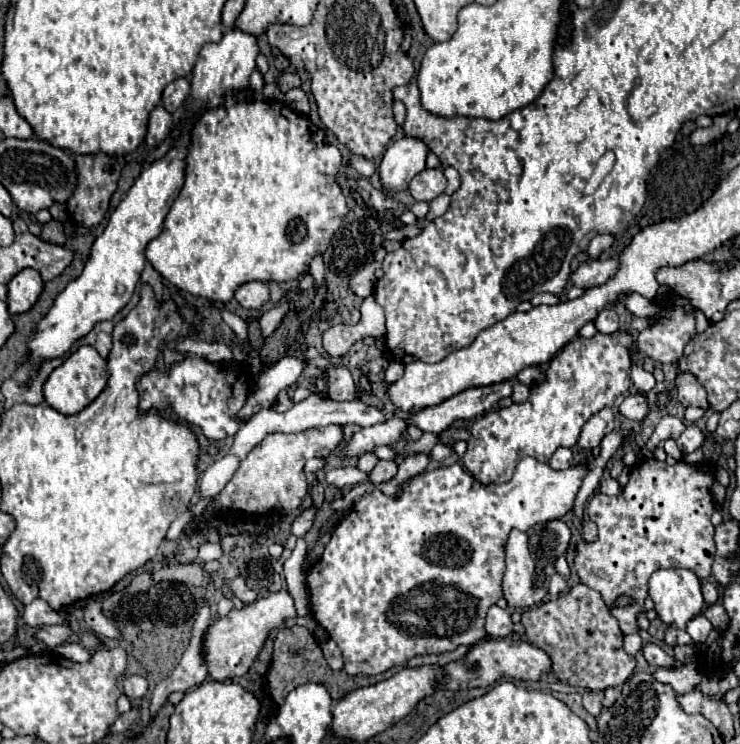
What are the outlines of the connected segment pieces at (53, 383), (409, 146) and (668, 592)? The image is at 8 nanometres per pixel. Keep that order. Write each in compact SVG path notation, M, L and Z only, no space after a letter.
M80 346L74 350L58 368L54 368L44 382L44 400L62 414L76 414L84 410L106 386L108 368L106 360L96 352L94 346Z
M404 136L394 140L386 150L380 164L380 180L384 192L406 190L410 180L426 168L426 156L430 148L422 138Z
M668 568L668 570L658 570L650 576L650 598L654 600L654 610L666 626L684 630L686 624L698 616L704 610L704 598L700 592L700 580L692 570L682 570L682 568Z

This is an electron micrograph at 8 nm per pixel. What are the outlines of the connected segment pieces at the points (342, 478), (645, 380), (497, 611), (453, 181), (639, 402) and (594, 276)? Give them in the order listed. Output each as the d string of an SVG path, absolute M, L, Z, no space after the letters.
M340 467L324 470L324 479L326 483L341 489L347 486L354 486L360 482L368 480L368 476L368 474L362 472L357 467Z
M634 364L632 366L632 370L630 370L630 380L634 382L634 386L638 388L638 390L642 390L642 392L648 392L648 390L652 390L654 388L654 376L650 374L650 372L646 372L642 366L638 366L638 364Z
M490 606L488 616L486 616L486 632L492 638L504 638L508 634L512 634L512 618L508 610L502 610L500 606Z
M444 168L444 176L448 180L448 186L446 186L446 194L452 194L460 188L460 174L456 168Z
M642 394L626 396L618 406L618 412L630 420L642 420L648 414L648 402Z
M608 258L608 260L586 260L582 262L572 274L570 280L578 288L592 288L604 284L610 276L614 276L618 270L618 260Z

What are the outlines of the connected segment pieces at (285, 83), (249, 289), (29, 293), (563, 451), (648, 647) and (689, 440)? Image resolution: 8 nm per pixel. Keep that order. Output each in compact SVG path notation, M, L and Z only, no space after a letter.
M288 70L288 72L284 72L284 74L278 78L278 86L280 86L282 92L288 92L288 90L292 90L292 88L299 87L300 84L302 84L302 80L300 80L300 76L298 76L294 70Z
M246 282L234 294L234 298L244 308L260 308L264 302L268 302L268 296L270 296L270 292L264 282Z
M24 268L18 272L10 282L8 282L8 310L10 314L20 314L26 312L34 306L42 292L42 276L34 268Z
M560 446L550 458L550 466L554 470L564 470L564 468L570 468L572 464L574 464L574 452L570 448L564 448L564 446Z
M644 644L642 646L642 654L646 658L648 664L652 666L660 666L660 668L672 668L674 666L674 658L670 658L660 646L656 644Z
M690 424L690 426L686 426L686 430L680 434L680 438L676 440L676 444L678 444L678 448L680 448L684 454L690 454L690 452L694 452L694 450L698 450L698 448L702 446L704 438L706 438L706 434L702 432L702 428L696 426L696 424Z

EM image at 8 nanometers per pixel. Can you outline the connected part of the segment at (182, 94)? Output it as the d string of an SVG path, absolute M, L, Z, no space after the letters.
M178 78L178 80L170 82L170 84L164 88L162 104L164 104L164 108L166 108L170 114L174 114L174 112L178 112L178 110L184 106L188 94L190 94L190 82L188 82L186 78Z

